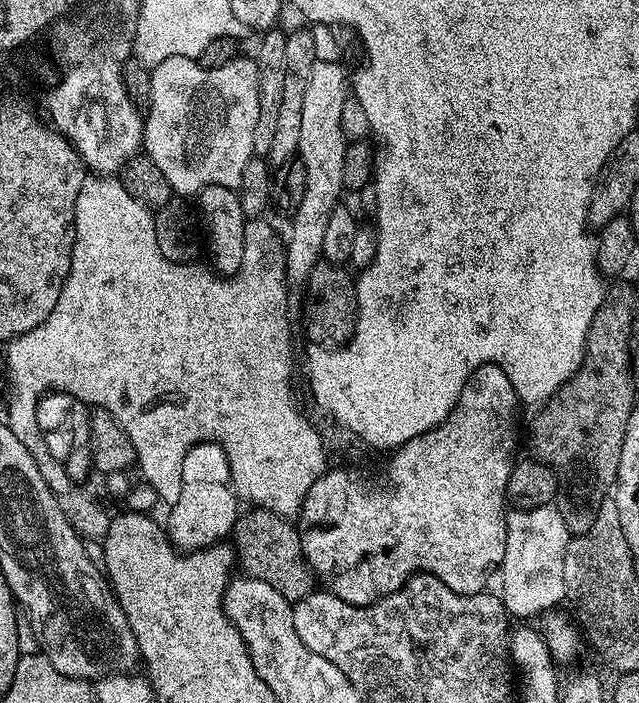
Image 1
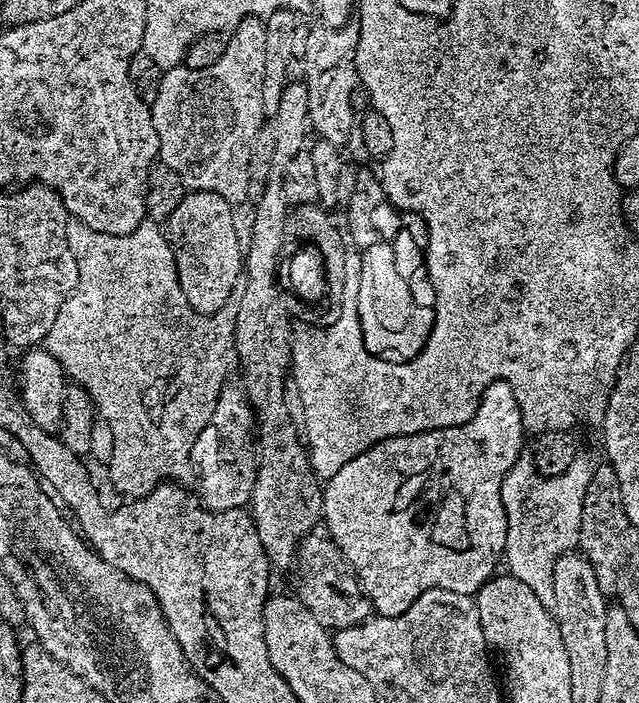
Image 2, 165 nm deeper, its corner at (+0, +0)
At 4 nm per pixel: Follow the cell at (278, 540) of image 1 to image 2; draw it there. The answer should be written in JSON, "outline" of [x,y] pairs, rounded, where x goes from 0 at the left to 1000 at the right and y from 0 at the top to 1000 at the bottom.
{"outline":[[[484,760],[469,770],[460,792],[463,808],[463,838],[460,846],[473,855],[491,873],[491,879],[509,895],[546,893],[563,888],[584,875],[582,859],[570,852],[563,841],[563,831],[545,808],[526,775],[513,767],[512,761]]]}

